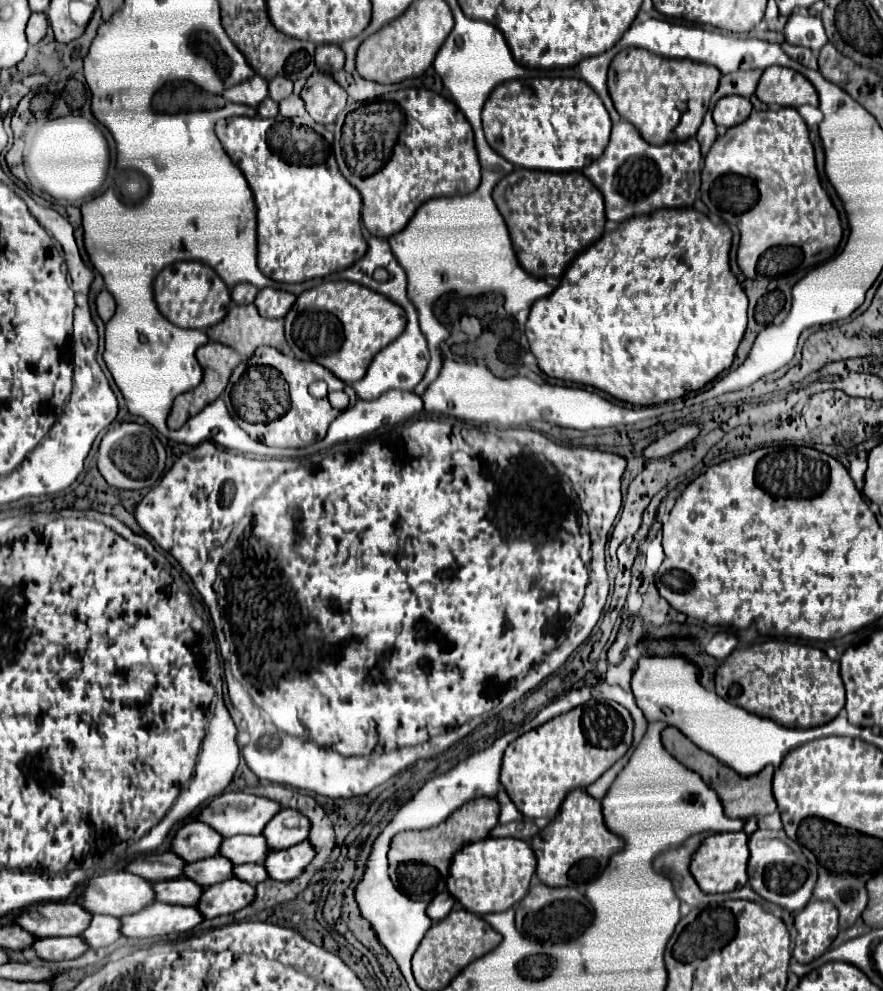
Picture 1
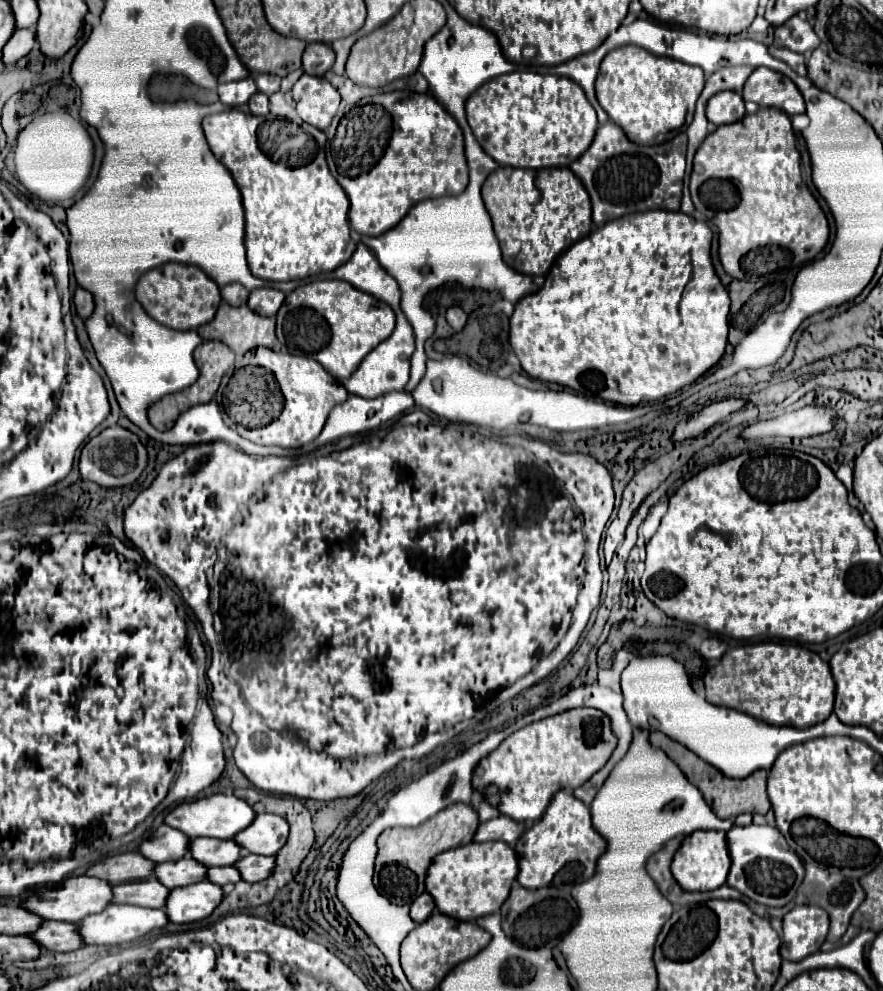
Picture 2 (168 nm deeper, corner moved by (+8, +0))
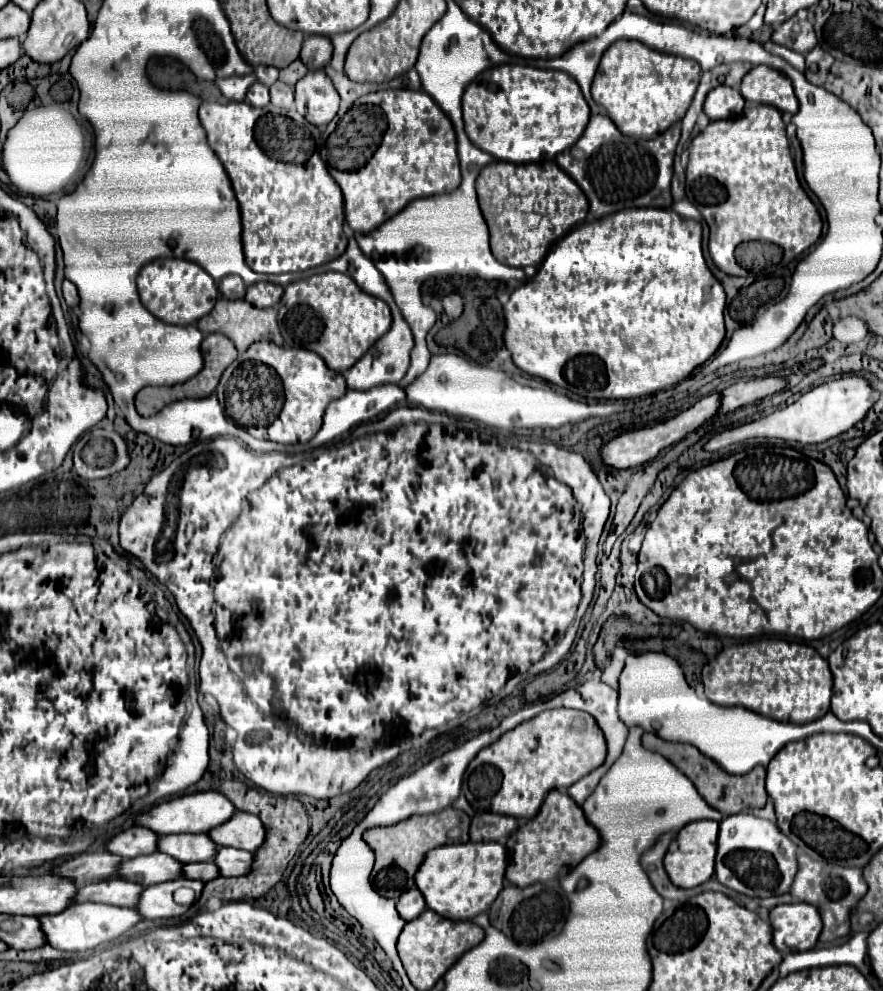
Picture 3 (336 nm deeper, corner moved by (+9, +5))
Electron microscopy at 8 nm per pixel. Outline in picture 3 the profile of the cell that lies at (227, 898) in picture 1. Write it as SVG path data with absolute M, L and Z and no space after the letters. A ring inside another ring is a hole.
M184 877L174 879L174 881L166 881L162 885L150 885L150 887L146 887L146 891L142 891L142 899L138 899L134 909L142 915L142 919L178 917L178 915L186 913L186 909L188 909L184 905L178 905L172 899L172 893L180 887L190 887L190 889L194 889L196 897L200 897L204 885L200 881L190 881Z

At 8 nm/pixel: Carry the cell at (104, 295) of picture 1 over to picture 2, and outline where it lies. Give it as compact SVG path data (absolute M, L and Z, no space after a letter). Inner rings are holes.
M77 288L77 292L75 292L75 308L77 308L79 316L83 320L87 320L95 310L95 300L93 300L91 292L87 292L85 288Z

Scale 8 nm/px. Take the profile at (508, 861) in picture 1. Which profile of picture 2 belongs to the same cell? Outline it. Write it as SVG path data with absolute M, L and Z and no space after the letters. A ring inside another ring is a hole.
M471 842L435 856L433 864L427 870L425 884L427 892L435 898L439 912L457 920L475 920L501 908L501 904L509 896L511 884L519 874L517 866L517 854L509 844Z

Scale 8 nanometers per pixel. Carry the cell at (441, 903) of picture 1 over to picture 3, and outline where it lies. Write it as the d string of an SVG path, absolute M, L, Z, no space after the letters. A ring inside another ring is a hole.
M410 889L410 891L402 893L396 903L396 911L400 913L400 917L404 921L416 919L424 909L426 909L426 903L424 903L424 897L418 889Z

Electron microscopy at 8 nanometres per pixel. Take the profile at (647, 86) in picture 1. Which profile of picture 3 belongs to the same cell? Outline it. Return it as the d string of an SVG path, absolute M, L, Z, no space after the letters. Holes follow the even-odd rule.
M620 39L602 55L592 81L592 97L608 111L610 119L614 119L614 125L624 135L652 139L682 119L690 107L698 81L700 67L692 59L654 51L640 41Z

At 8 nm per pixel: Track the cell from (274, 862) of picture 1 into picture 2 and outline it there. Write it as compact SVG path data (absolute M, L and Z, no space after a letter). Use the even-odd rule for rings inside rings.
M247 854L243 860L235 864L243 876L245 882L259 882L271 876L271 868L275 868L275 856L257 856L257 854Z

